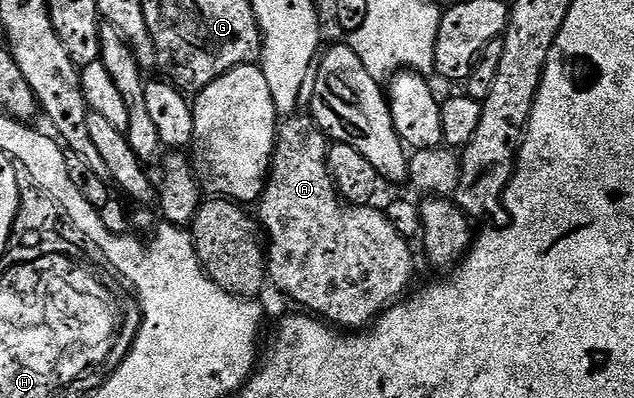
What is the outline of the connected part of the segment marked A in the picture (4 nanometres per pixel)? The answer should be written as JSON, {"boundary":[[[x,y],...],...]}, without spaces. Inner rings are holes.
{"boundary":[[[290,116],[277,130],[277,144],[259,202],[260,224],[267,238],[267,277],[271,285],[298,301],[302,310],[342,330],[360,331],[410,292],[409,284],[413,281],[410,242],[391,227],[380,208],[372,209],[374,206],[369,203],[346,203],[338,196],[329,176],[330,142],[312,116],[299,116]]]}

